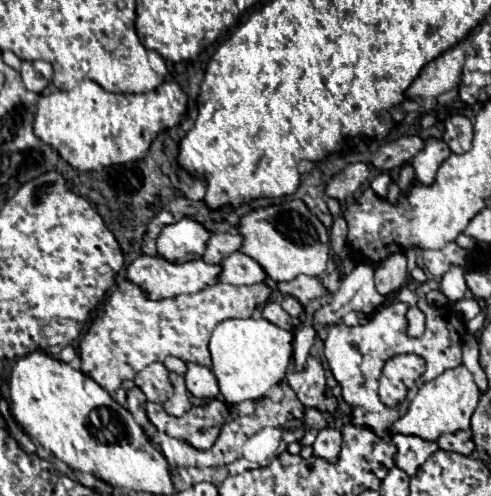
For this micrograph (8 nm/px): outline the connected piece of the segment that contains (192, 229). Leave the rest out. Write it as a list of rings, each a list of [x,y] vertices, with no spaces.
[[[183,216],[179,222],[169,224],[157,238],[159,256],[183,264],[187,260],[203,258],[211,232],[193,216]]]

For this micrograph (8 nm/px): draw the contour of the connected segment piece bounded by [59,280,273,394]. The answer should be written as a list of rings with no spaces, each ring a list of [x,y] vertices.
[[[121,280],[107,298],[107,312],[91,324],[89,332],[79,342],[81,360],[73,346],[67,346],[59,358],[75,370],[81,368],[109,394],[113,394],[123,380],[133,380],[145,366],[165,360],[171,354],[181,360],[203,360],[203,366],[211,368],[209,340],[213,328],[227,318],[251,318],[271,302],[271,294],[273,290],[267,284],[231,286],[217,282],[197,294],[151,300],[137,284]]]

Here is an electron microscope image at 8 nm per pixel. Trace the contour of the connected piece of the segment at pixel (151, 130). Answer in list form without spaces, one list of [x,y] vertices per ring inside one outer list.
[[[81,80],[79,86],[69,92],[55,90],[49,94],[45,92],[39,98],[33,130],[35,130],[35,136],[39,136],[45,144],[55,148],[61,154],[61,158],[67,160],[75,170],[93,172],[93,170],[103,170],[107,166],[145,158],[153,138],[161,130],[177,126],[185,108],[187,108],[187,96],[177,82],[163,82],[159,88],[151,92],[143,92],[143,94],[113,94],[103,90],[93,80]]]

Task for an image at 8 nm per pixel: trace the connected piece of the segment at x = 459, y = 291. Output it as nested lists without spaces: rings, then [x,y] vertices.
[[[453,266],[439,282],[439,290],[453,302],[461,300],[467,292],[467,284],[465,284],[465,278],[463,278],[463,268],[459,266]]]

